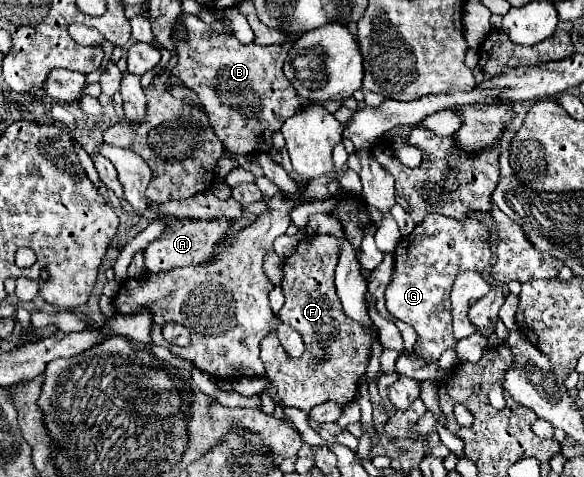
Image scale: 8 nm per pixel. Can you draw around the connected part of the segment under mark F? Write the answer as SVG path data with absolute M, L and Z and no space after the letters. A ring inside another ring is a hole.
M331 234L307 236L299 242L297 250L289 258L285 258L285 264L283 264L283 284L281 284L281 288L283 288L285 304L281 308L281 322L285 322L285 324L297 328L297 332L301 332L301 336L305 340L303 356L291 358L283 350L283 346L279 344L275 334L265 336L263 342L261 342L261 360L265 364L267 378L271 380L271 384L277 390L279 400L283 402L283 406L295 406L295 408L301 408L307 414L313 406L323 404L327 400L333 400L341 406L355 400L357 382L367 370L367 358L371 354L371 338L377 338L377 334L371 334L371 330L359 326L359 322L351 322L351 318L347 318L343 314L339 296L335 294L335 284L333 284L333 270L335 270L335 264L337 264L337 248L339 248L339 240ZM323 354L327 356L327 362L315 364L315 368L311 368L313 358L319 358Z

